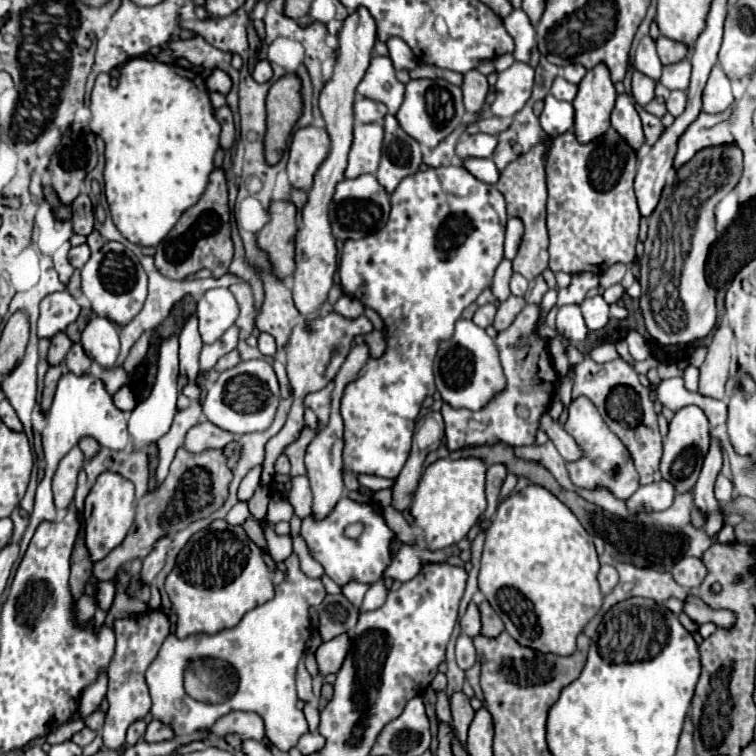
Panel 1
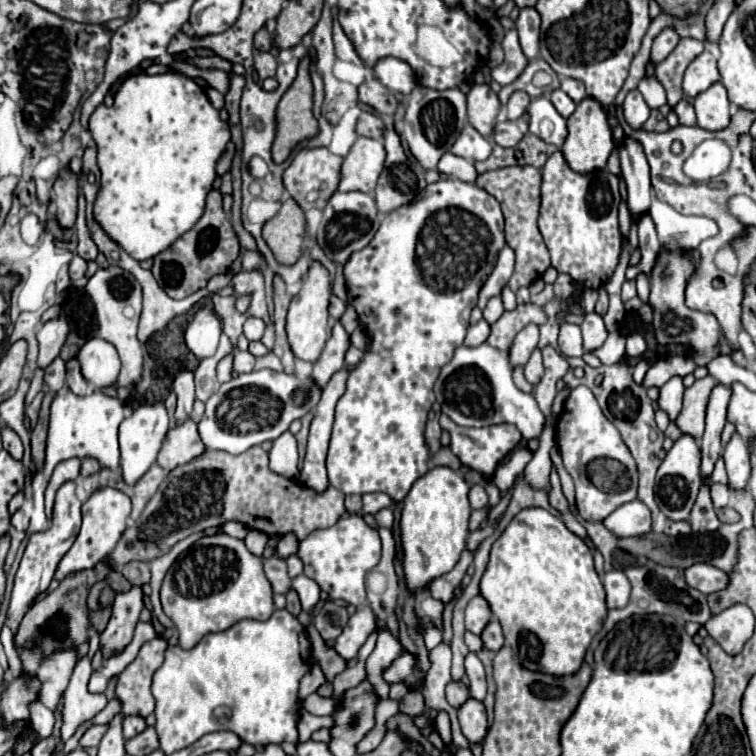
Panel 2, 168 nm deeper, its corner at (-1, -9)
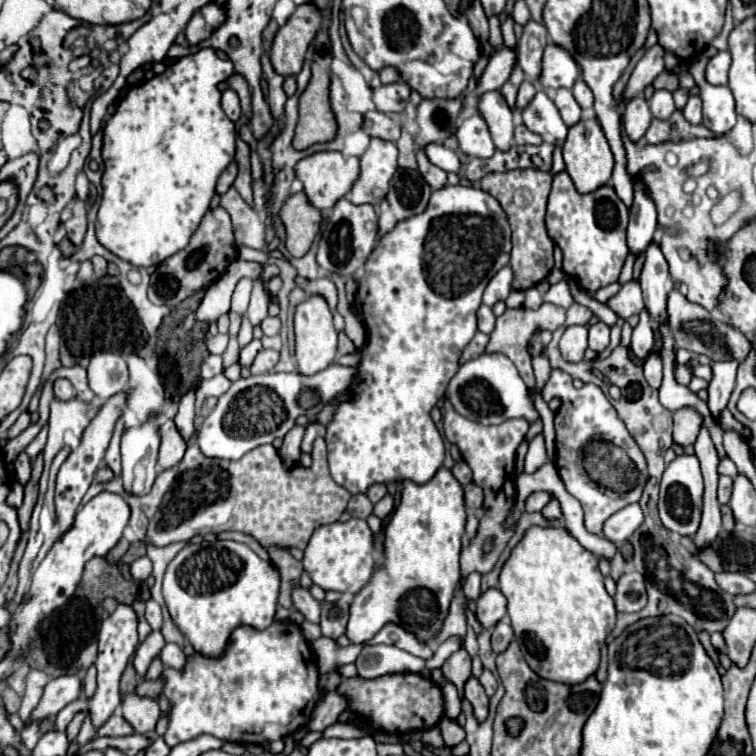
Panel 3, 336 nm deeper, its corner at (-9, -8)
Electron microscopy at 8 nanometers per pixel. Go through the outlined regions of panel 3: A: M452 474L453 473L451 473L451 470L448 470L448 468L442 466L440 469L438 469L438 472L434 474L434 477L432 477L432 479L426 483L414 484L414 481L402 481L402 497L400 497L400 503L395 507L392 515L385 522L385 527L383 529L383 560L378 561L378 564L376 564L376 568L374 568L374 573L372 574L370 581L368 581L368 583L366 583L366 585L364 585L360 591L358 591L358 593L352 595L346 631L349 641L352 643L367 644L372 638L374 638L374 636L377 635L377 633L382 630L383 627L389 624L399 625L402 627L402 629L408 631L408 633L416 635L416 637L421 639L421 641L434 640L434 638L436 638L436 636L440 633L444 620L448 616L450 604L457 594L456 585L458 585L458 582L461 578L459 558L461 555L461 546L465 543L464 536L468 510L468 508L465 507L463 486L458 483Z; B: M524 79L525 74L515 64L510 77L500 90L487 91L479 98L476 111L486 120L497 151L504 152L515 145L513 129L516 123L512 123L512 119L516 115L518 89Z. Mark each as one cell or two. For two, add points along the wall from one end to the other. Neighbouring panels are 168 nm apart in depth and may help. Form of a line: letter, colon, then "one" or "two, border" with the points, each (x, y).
A: one
B: two, border (499, 90), (507, 107), (514, 115)

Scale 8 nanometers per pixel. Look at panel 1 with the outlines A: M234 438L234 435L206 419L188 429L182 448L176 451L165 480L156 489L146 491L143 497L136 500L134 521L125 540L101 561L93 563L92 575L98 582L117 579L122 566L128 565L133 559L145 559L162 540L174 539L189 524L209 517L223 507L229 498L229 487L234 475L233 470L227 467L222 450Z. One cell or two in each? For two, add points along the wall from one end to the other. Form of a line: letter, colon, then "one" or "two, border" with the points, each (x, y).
A: two, border (181, 448), (194, 453), (207, 448), (221, 450)

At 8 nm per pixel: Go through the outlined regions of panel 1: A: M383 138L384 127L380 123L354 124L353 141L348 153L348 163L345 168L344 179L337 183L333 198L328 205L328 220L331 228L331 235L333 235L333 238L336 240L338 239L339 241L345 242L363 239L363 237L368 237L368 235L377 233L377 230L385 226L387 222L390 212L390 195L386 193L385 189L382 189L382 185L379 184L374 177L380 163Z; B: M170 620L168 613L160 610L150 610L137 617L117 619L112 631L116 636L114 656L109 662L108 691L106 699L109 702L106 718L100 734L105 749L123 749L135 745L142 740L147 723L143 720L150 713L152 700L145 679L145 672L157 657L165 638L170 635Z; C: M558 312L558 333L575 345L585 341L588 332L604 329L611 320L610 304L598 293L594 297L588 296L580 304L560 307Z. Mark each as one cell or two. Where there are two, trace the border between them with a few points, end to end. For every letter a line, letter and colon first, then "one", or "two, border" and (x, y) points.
A: two, border (373, 174), (364, 173), (344, 179)
B: two, border (142, 719), (135, 720), (126, 729), (126, 745)
C: two, border (580, 304), (580, 313), (584, 325), (589, 331)

